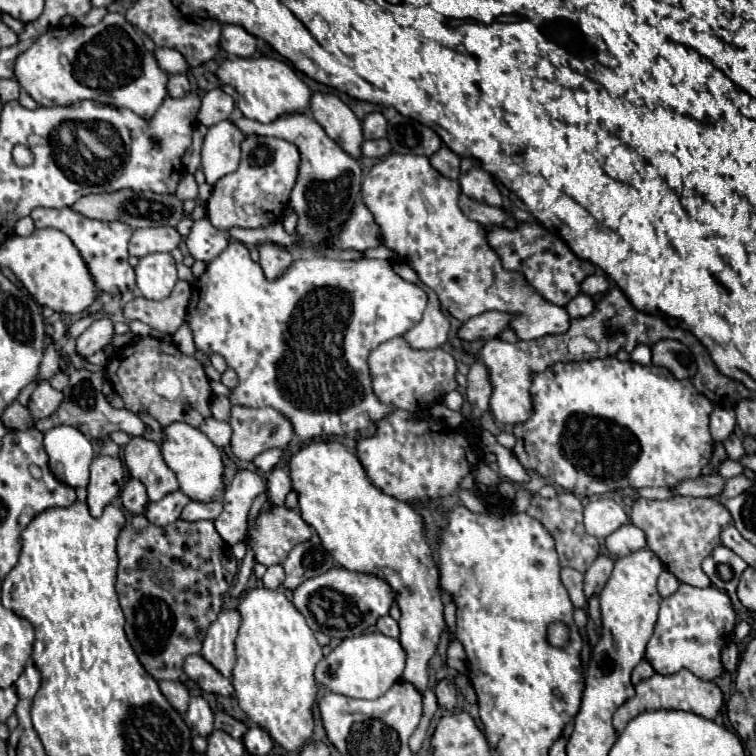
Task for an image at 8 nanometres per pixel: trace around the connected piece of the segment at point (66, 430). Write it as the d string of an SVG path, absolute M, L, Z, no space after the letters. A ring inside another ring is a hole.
M54 426L44 434L44 448L54 476L76 488L88 486L88 468L94 460L92 442L74 426Z

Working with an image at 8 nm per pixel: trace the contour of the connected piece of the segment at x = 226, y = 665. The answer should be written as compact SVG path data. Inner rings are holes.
M224 610L216 618L216 622L210 624L202 644L202 658L206 658L224 678L232 678L232 668L236 662L234 638L238 634L238 626L238 610Z

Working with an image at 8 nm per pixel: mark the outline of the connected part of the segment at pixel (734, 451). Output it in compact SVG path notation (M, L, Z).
M732 434L726 442L724 442L724 448L726 448L726 454L730 460L740 460L744 456L744 446L742 446L742 440Z

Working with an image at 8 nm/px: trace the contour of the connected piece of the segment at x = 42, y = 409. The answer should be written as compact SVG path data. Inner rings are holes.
M42 382L36 386L36 390L32 392L30 396L30 402L28 402L28 410L30 410L30 416L34 420L38 418L46 418L50 416L62 402L62 392L54 390L48 382Z

